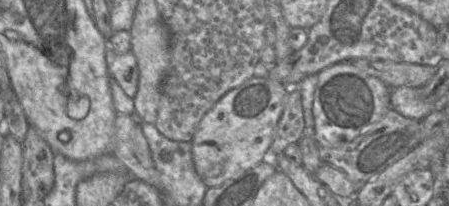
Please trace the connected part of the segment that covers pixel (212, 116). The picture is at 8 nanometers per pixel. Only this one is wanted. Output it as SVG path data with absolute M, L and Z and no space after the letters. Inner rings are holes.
M269 77L248 79L204 115L191 140L195 170L207 188L218 187L263 162L283 113L288 87Z

